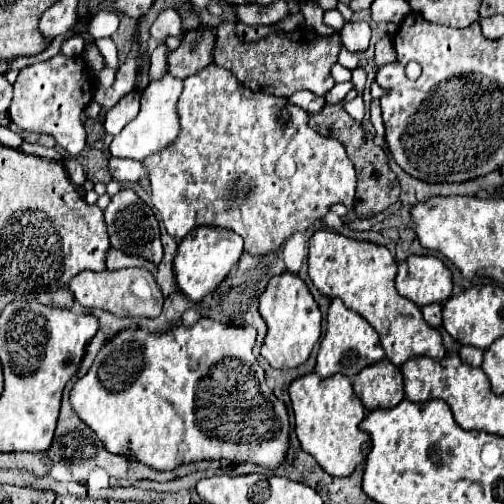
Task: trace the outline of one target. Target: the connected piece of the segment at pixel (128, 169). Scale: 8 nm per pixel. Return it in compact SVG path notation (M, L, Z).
M119 157L109 159L109 173L119 183L139 183L141 179L149 177L149 171L143 161L129 161Z

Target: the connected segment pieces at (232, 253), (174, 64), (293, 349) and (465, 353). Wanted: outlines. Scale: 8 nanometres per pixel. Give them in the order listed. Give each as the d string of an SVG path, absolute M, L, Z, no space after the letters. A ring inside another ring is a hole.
M219 227L193 229L181 241L177 255L173 259L179 289L191 301L199 301L201 297L211 293L229 275L233 265L239 261L241 253L243 253L243 239L237 233L231 233L229 229L219 229Z
M203 23L197 29L187 29L181 39L181 45L169 53L169 73L173 73L179 79L187 79L191 73L197 73L207 63L211 63L213 45L213 25Z
M289 271L271 277L267 289L259 297L259 313L267 323L267 335L261 345L261 355L273 369L293 369L305 363L313 345L321 337L321 311L309 287Z
M463 345L459 349L459 357L463 363L467 365L473 365L473 367L481 367L481 361L483 361L483 351L481 349L475 349L471 345Z

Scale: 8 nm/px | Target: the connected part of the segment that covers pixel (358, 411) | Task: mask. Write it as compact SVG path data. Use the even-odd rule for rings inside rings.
M307 373L291 383L289 395L295 411L295 433L301 441L303 451L313 455L329 475L351 475L371 451L369 433L359 429L359 423L365 417L365 407L355 397L351 381L341 373L335 373L325 379L317 373Z

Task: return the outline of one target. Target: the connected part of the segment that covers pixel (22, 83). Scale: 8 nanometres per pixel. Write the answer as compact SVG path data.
M55 55L43 63L35 63L19 71L19 77L13 85L13 103L9 107L9 117L23 131L47 133L59 147L67 149L73 157L85 147L85 127L83 127L83 109L93 99L95 77L91 75L87 61L83 57L65 57Z

